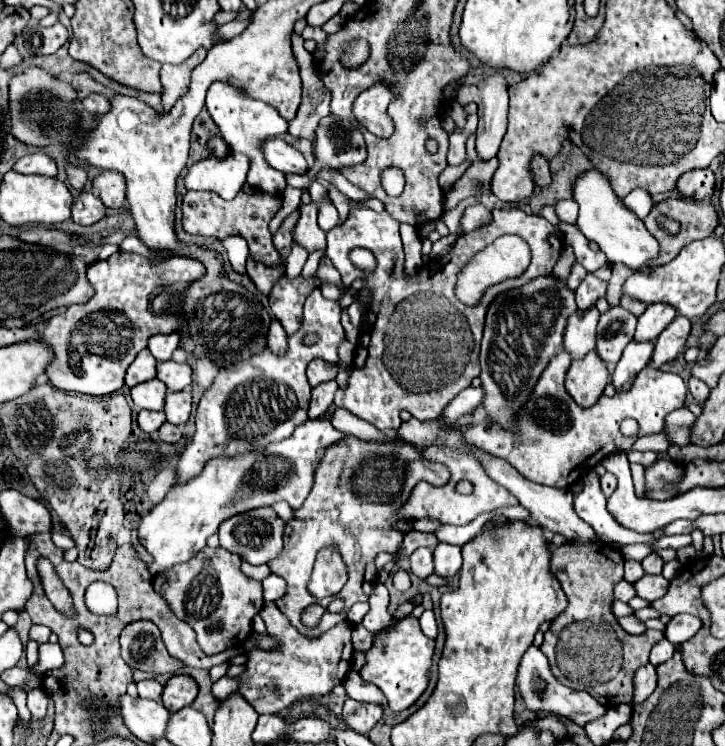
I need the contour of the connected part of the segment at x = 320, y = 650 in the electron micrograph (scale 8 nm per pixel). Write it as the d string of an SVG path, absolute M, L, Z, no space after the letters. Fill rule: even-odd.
M267 602L261 610L267 632L271 638L277 640L275 650L261 650L253 648L247 650L247 662L245 672L237 676L239 692L247 698L253 708L263 712L281 712L291 708L291 704L303 700L303 698L321 698L333 692L337 684L341 684L351 670L351 656L353 656L353 644L351 644L351 632L353 628L349 624L337 624L323 636L309 640L301 636L289 620L285 620L283 614L279 614L279 608L273 602Z

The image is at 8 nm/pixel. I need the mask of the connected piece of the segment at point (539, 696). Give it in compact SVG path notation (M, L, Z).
M531 646L521 660L519 676L517 676L517 690L519 690L519 696L523 696L523 702L529 710L545 712L545 714L559 714L559 716L573 720L579 726L585 726L587 722L597 720L607 712L605 706L601 706L591 694L577 692L577 690L571 690L571 688L559 684L553 678L553 674L549 672L549 662L537 646Z

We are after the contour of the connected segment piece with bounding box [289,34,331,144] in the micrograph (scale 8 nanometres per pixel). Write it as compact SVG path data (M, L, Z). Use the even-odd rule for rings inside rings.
M293 34L293 54L299 64L301 82L303 82L303 100L299 106L297 116L289 122L289 134L293 138L307 138L311 144L315 144L315 130L329 114L329 102L331 94L323 86L323 82L317 76L313 54L303 48L303 38Z

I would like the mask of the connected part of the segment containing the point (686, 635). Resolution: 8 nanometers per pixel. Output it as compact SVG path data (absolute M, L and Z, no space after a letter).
M677 614L677 616L671 616L669 624L665 626L665 638L677 646L677 644L689 640L691 636L695 636L699 628L701 628L701 620L697 616Z

